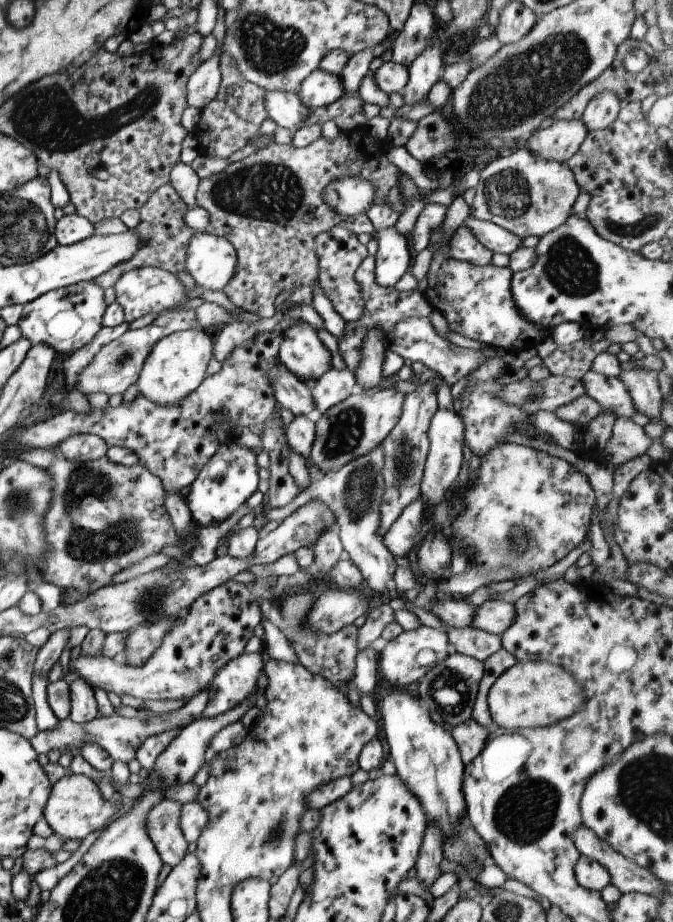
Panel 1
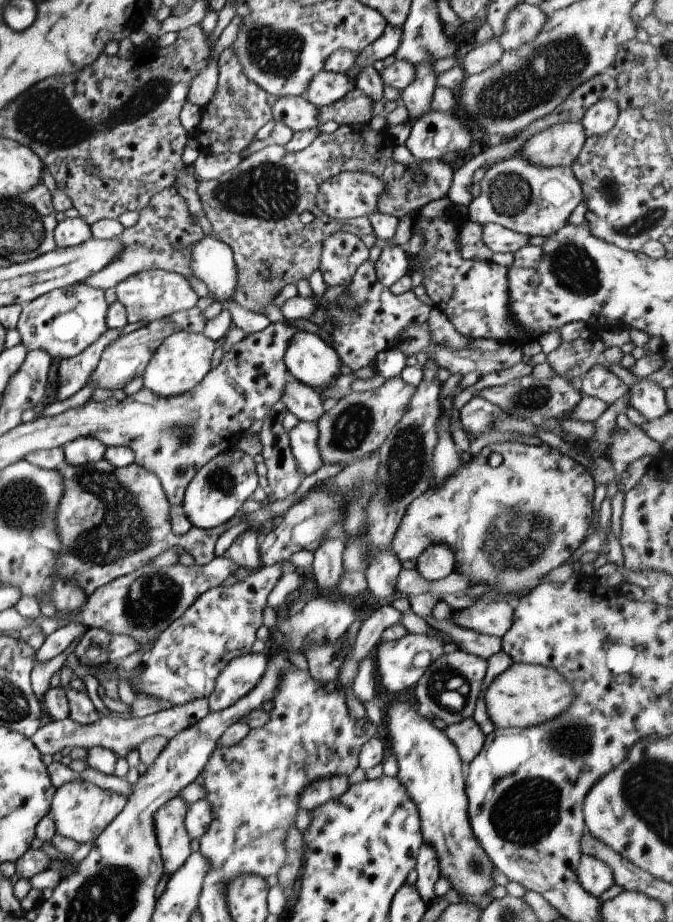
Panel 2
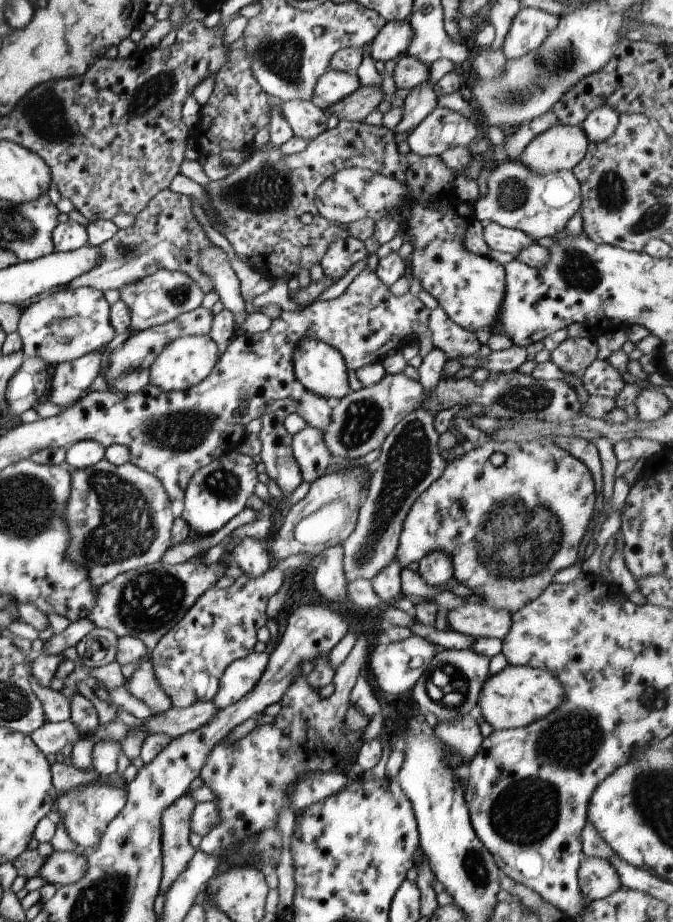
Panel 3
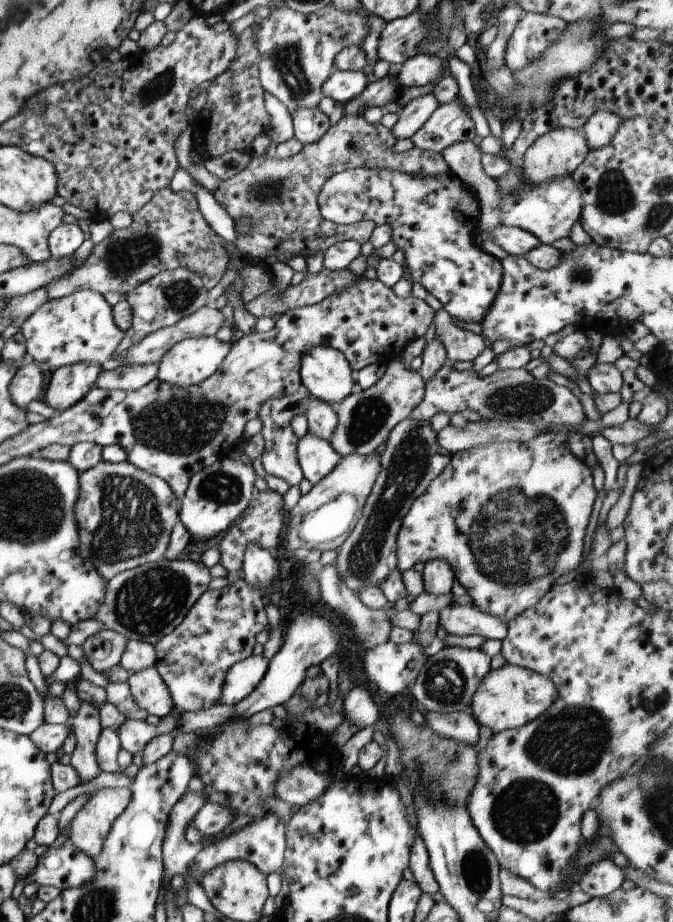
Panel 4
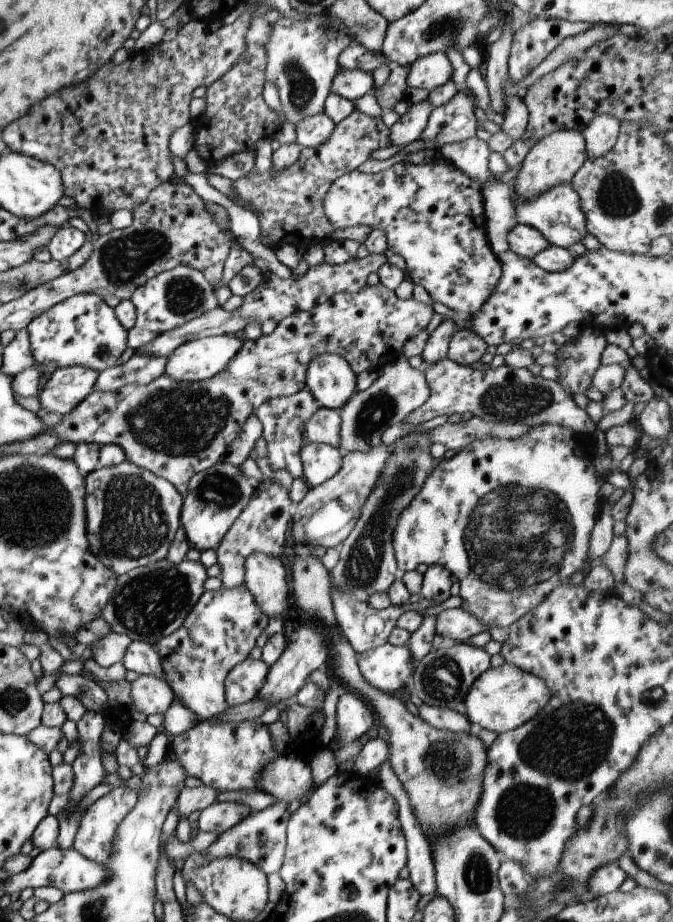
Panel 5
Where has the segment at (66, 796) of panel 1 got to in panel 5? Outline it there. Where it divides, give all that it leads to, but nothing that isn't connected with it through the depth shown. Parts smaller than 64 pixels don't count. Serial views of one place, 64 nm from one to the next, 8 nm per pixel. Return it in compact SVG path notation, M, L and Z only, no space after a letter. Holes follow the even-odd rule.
M118 787L88 806L82 820L80 820L82 824L80 824L80 828L78 828L78 832L74 837L74 850L83 854L84 858L96 862L96 864L105 865L108 858L110 858L112 842L116 840L116 828L120 826L128 813L132 812L132 808L137 802L138 794L134 789Z

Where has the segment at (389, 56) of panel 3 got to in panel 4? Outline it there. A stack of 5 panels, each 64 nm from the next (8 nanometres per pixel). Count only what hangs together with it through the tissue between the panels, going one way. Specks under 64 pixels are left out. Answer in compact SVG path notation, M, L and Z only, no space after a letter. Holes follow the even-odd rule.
M414 10L408 16L385 23L380 40L378 40L378 58L389 63L404 64L408 58L419 55L418 44L426 38L426 32L428 32L424 22L426 22L426 18L418 10Z

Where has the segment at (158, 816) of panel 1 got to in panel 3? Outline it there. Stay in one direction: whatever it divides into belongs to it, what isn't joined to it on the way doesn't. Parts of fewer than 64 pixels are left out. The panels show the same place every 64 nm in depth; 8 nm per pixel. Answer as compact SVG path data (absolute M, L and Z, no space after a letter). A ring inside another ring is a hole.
M188 794L181 796L168 806L162 815L163 873L160 880L160 895L166 896L174 879L178 878L188 862L192 860L196 849L190 844L190 816L197 803Z

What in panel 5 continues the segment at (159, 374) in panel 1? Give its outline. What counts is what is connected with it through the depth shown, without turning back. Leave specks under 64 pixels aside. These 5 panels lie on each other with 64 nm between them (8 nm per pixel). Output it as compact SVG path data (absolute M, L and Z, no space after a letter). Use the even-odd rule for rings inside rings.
M216 335L182 344L168 355L167 376L176 382L200 382L222 372L242 348L242 335Z

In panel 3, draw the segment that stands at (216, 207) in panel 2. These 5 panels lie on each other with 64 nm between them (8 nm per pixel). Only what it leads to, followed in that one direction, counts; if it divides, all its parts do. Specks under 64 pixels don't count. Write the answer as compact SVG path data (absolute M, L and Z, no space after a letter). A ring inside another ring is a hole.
M342 120L332 129L326 129L318 138L314 138L302 152L284 156L280 147L270 149L263 148L252 154L246 162L240 164L240 168L226 178L210 181L206 186L206 194L210 198L210 216L218 222L224 222L224 236L232 244L234 254L246 262L250 268L259 271L266 280L273 284L280 276L293 278L305 268L310 271L310 266L316 266L326 254L330 244L341 239L341 235L352 234L360 240L367 240L372 236L374 228L370 230L350 230L350 226L342 226L324 218L315 204L315 194L319 186L336 172L352 167L362 167L374 172L380 172L384 176L390 176L400 180L404 186L408 186L408 194L404 202L400 202L402 208L410 208L414 204L422 204L428 200L436 200L438 196L451 193L455 174L446 166L441 156L420 156L416 152L400 154L397 149L395 132L384 125L369 125L364 120ZM310 213L313 221L303 224L300 217Z

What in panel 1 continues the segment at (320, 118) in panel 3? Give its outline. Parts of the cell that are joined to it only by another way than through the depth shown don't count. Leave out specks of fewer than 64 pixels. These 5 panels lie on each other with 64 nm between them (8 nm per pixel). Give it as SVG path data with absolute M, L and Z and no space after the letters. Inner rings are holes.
M282 90L265 91L264 104L268 117L272 118L278 127L290 130L302 127L313 111L302 104L298 94Z

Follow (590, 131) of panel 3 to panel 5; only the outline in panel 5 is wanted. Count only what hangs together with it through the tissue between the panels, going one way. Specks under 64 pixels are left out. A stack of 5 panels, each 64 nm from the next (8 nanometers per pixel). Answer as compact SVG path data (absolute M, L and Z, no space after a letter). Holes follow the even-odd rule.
M607 114L598 115L586 128L583 136L585 138L586 156L590 160L604 156L612 150L616 144L618 133L621 131L621 122Z

